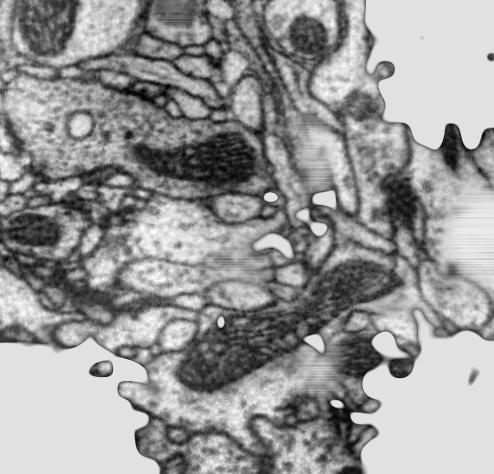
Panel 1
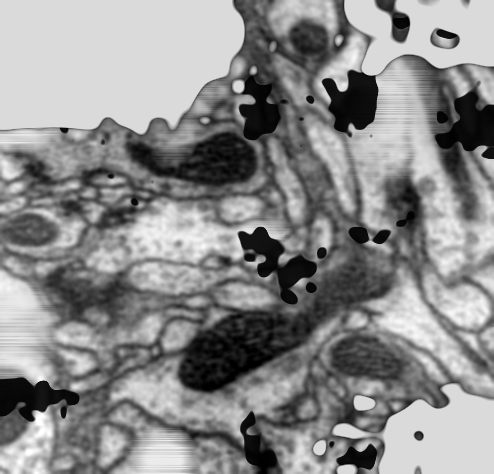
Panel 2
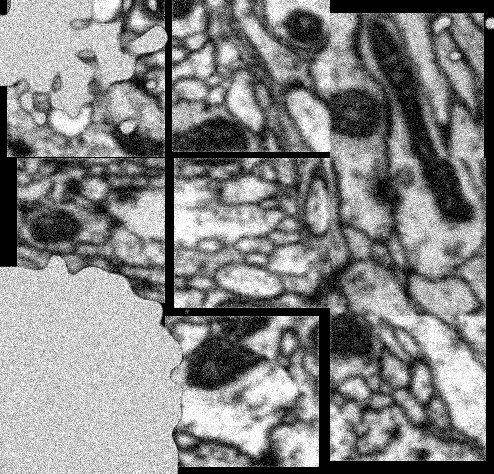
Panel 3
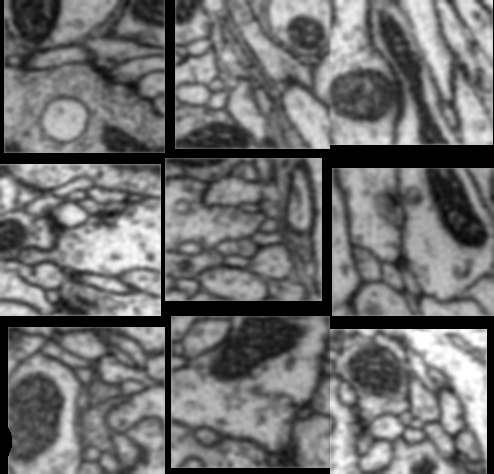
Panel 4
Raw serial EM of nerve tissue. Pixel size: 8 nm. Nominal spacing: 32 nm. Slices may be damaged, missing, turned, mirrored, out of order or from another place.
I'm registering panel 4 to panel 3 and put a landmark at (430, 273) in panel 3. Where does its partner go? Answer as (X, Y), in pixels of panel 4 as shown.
(439, 291)

